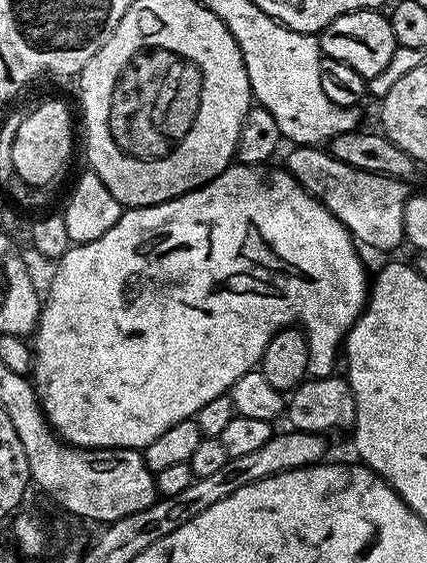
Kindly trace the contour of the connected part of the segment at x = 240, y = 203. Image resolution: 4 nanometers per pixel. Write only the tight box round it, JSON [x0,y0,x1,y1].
[33,163,369,449]

